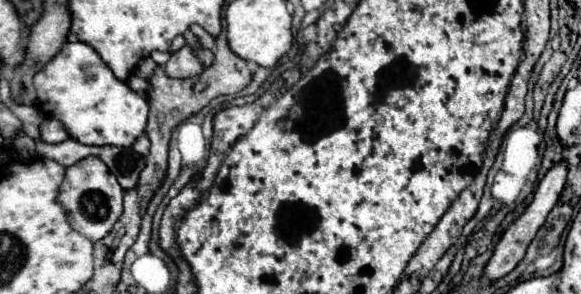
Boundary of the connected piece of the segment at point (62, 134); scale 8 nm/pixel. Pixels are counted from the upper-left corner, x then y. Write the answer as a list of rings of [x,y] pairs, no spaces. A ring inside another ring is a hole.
[[[45,118],[39,126],[39,134],[41,134],[41,140],[45,140],[49,144],[57,144],[57,142],[67,140],[67,132],[65,132],[63,124],[55,118]]]

